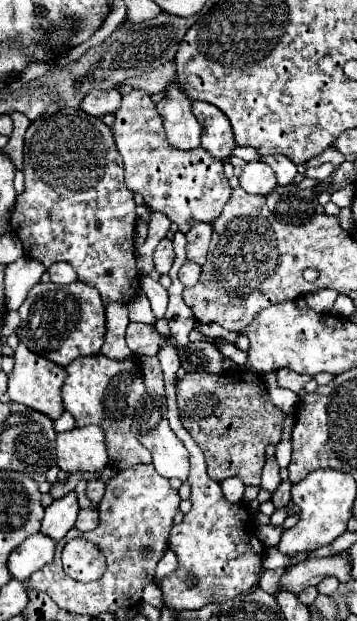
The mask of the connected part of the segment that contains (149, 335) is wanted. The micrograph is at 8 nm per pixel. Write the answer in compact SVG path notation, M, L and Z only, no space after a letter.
M130 323L126 331L126 343L132 351L142 355L156 355L162 343L162 335L156 333L152 325L144 323Z

